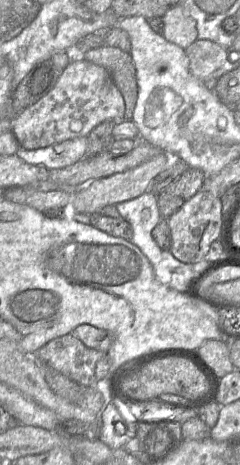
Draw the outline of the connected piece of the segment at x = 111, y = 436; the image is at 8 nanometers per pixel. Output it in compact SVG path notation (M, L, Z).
M111 402L102 411L102 425L97 438L111 449L121 449L136 436L138 422L130 422L122 416L116 405Z

